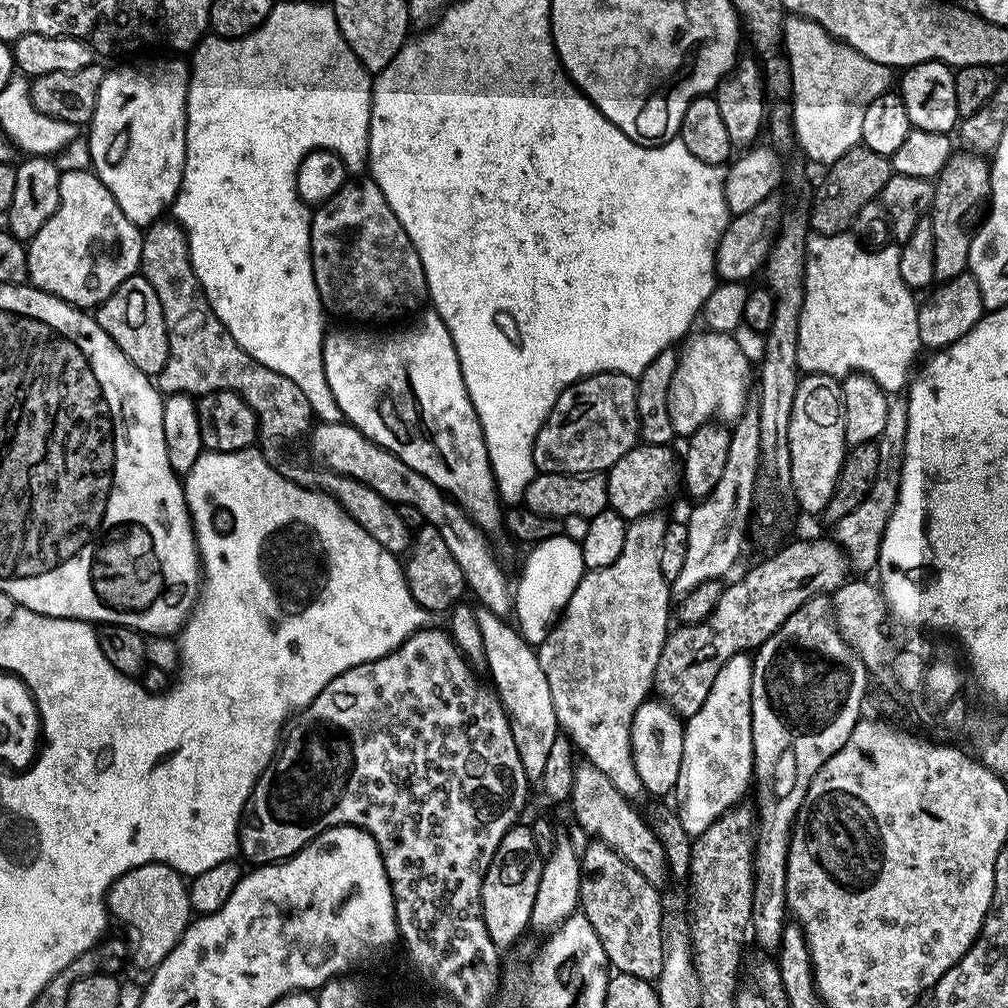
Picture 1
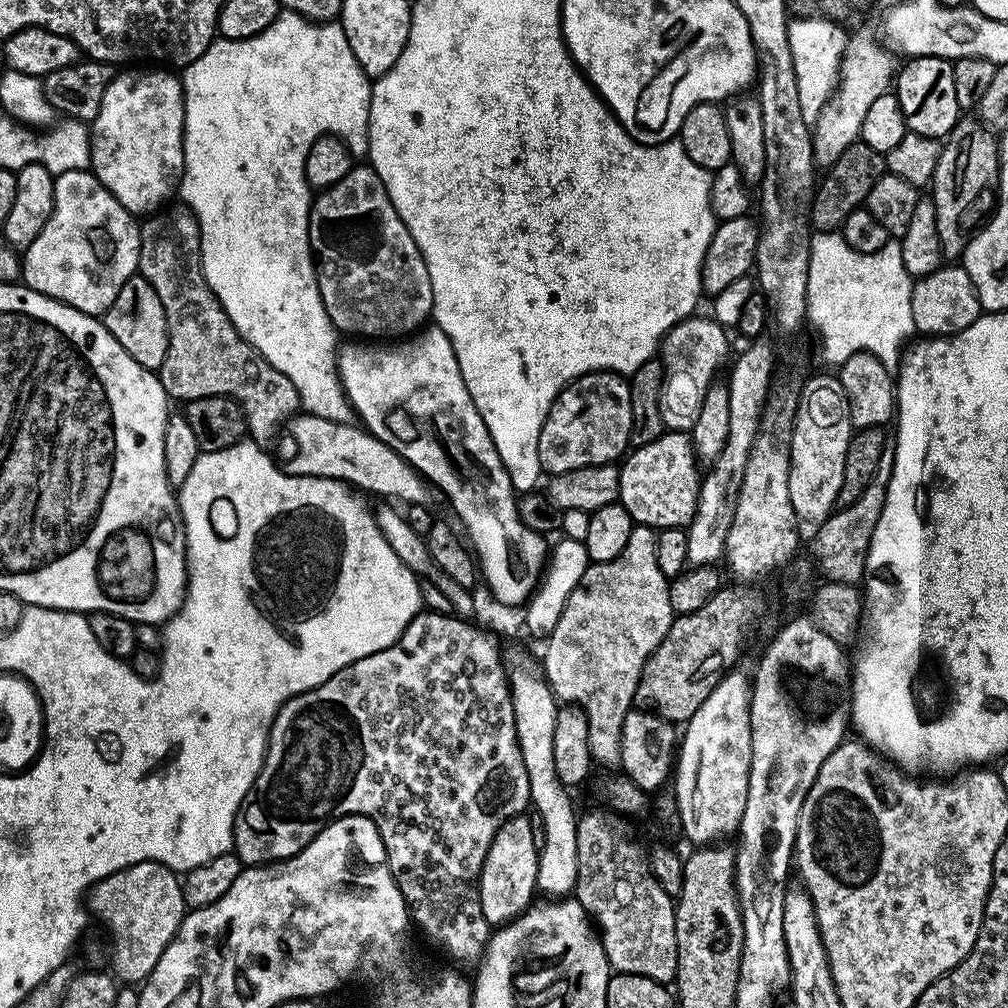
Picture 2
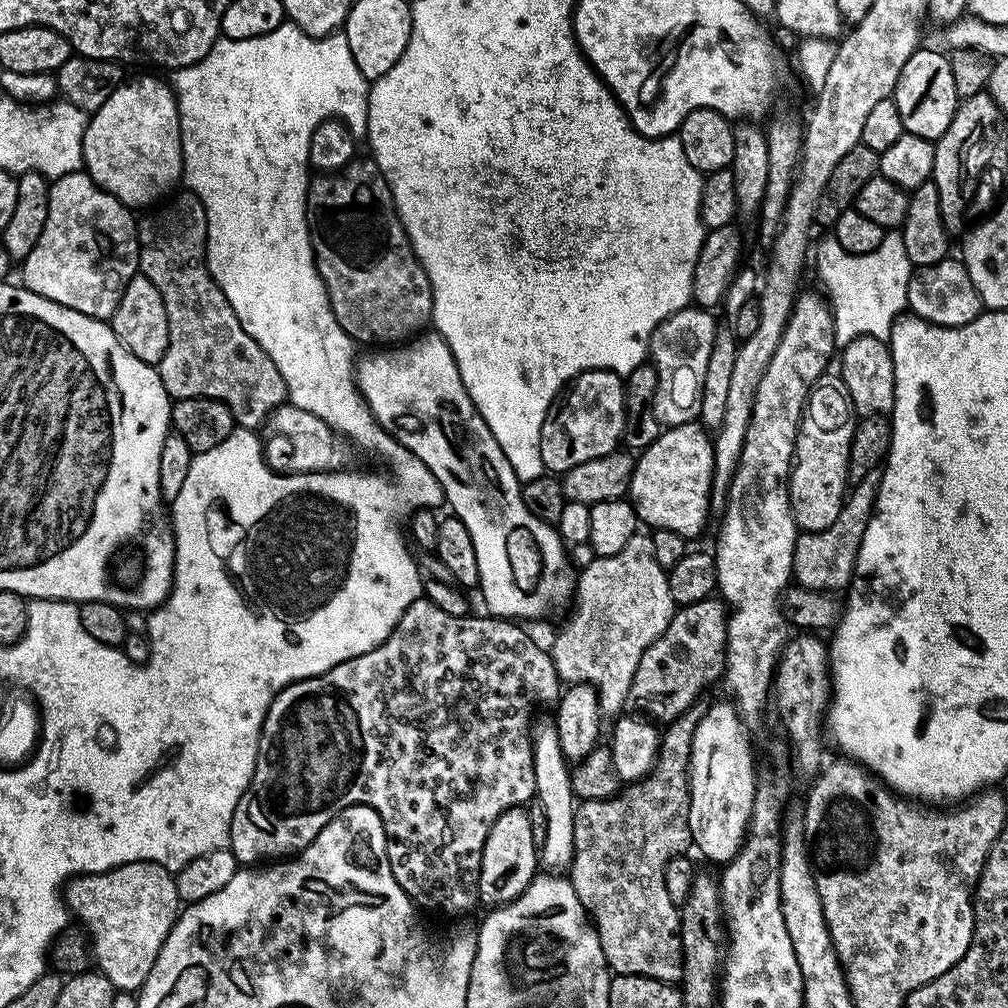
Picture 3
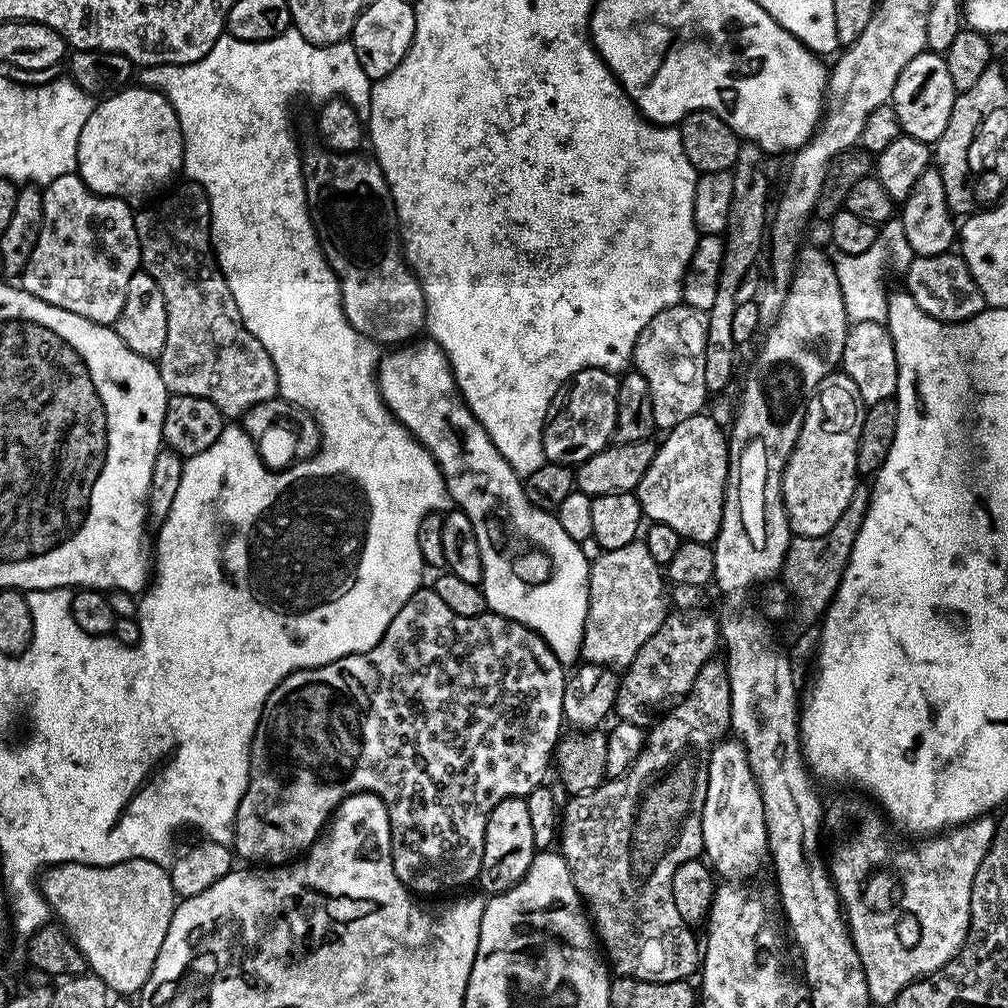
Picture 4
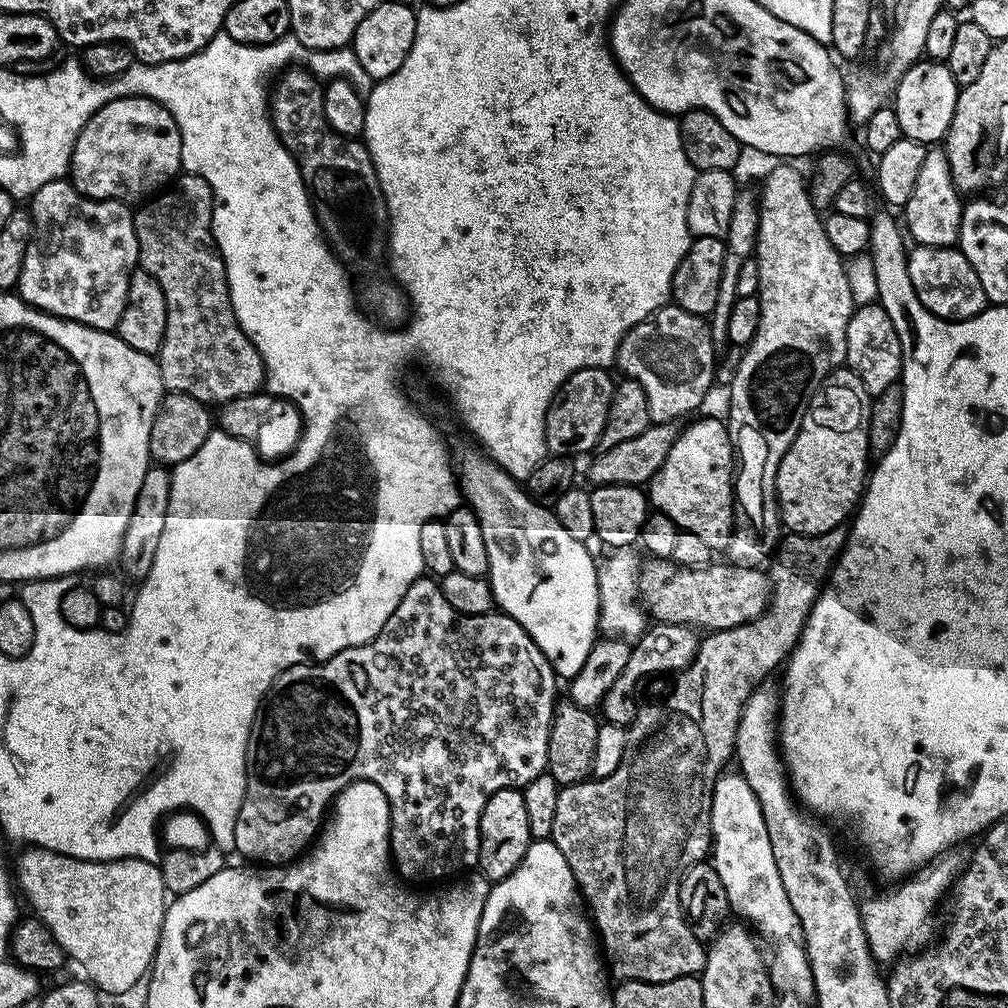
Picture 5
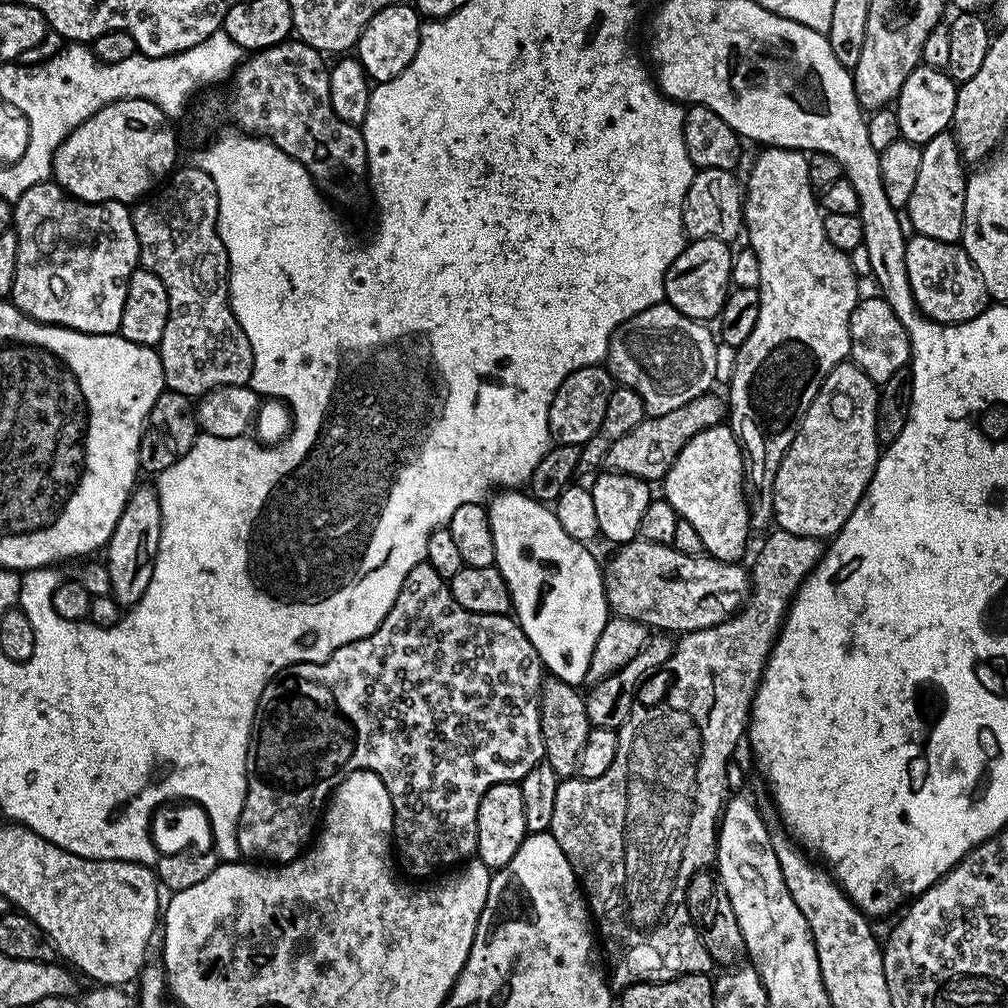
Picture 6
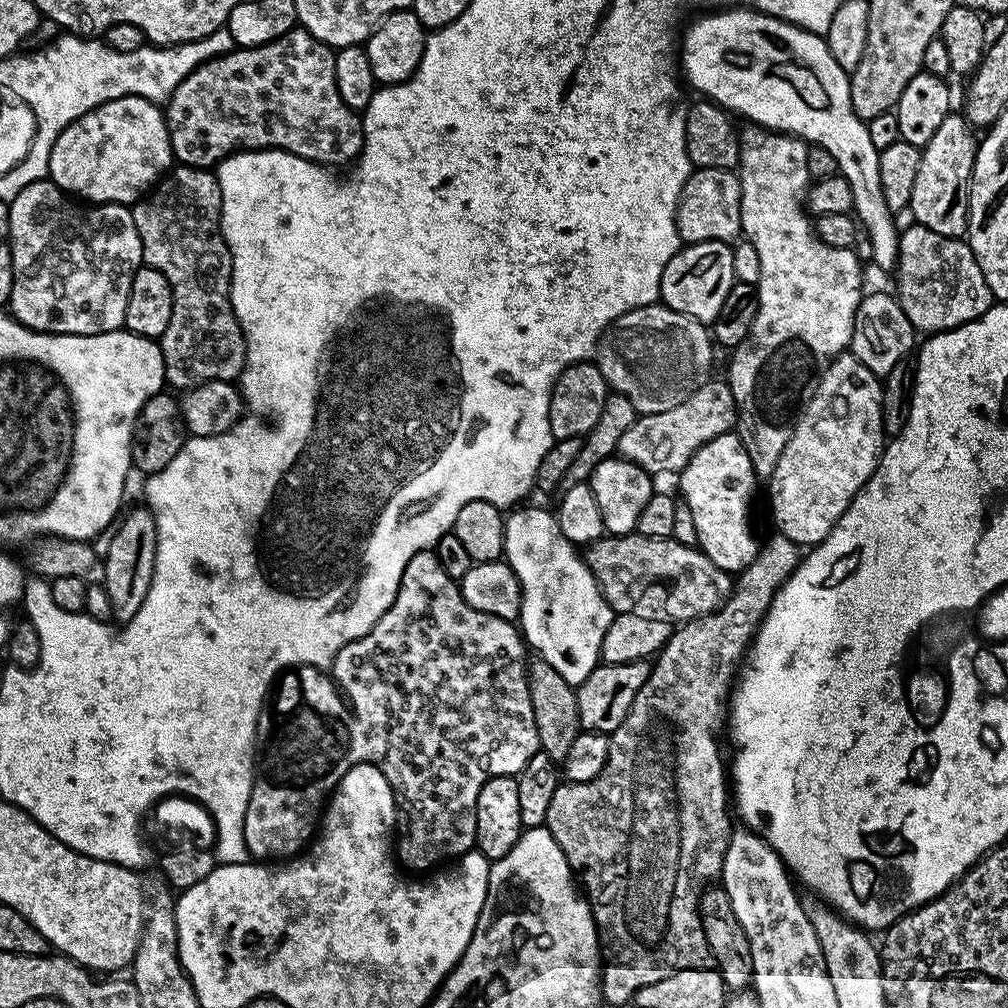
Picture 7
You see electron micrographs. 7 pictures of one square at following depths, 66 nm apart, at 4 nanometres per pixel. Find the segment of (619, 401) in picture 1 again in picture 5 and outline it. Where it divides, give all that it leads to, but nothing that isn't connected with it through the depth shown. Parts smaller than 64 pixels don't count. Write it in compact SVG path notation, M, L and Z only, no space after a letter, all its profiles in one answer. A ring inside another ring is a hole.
M583 368L564 380L544 419L544 446L551 455L577 458L583 452L591 453L599 445L606 414L610 414L614 387L614 376L610 373L608 368Z

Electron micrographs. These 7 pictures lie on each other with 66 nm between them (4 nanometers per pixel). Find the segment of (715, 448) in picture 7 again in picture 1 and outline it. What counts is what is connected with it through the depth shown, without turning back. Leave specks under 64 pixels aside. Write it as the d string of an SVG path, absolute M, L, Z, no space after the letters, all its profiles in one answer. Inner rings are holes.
M640 442L631 448L614 466L609 468L608 478L608 508L617 512L629 522L653 515L656 508L671 494L682 480L682 472L678 467L678 456L672 453L668 446L650 446Z

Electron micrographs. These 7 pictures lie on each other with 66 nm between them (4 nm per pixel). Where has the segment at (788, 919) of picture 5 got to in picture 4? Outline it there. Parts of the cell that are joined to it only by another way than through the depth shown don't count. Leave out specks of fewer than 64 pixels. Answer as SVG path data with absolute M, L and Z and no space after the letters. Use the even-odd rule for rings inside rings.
M735 738L721 739L709 751L707 766L706 802L702 806L703 855L717 877L748 878L744 876L754 875L760 863L765 863L768 835L762 798L746 750Z

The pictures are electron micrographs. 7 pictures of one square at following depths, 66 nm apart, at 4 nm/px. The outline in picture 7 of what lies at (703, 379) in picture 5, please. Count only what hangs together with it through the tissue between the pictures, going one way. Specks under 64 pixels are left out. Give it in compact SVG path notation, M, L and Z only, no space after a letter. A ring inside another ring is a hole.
M662 302L632 308L619 316L602 335L596 345L594 363L600 367L612 392L621 392L634 402L637 413L661 412L686 402L694 390L698 390L713 375L712 348L714 340L709 329L686 314L670 310Z

